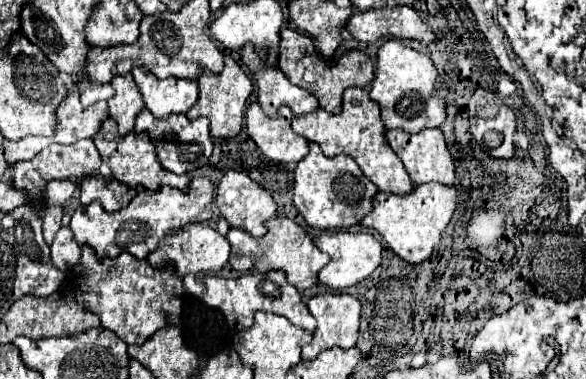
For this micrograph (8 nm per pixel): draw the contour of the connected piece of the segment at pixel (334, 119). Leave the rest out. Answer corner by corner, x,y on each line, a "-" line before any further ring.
347,88
343,94
343,110
339,114
331,114
327,110
317,110
315,114
295,116
291,122
293,130
307,138
309,142
317,142
325,156
333,158
337,154
351,156
363,174
381,190
391,194
407,194
413,188
411,178
405,172
403,162
399,156
389,148
383,132
385,126
379,116
379,104
367,98
363,88

